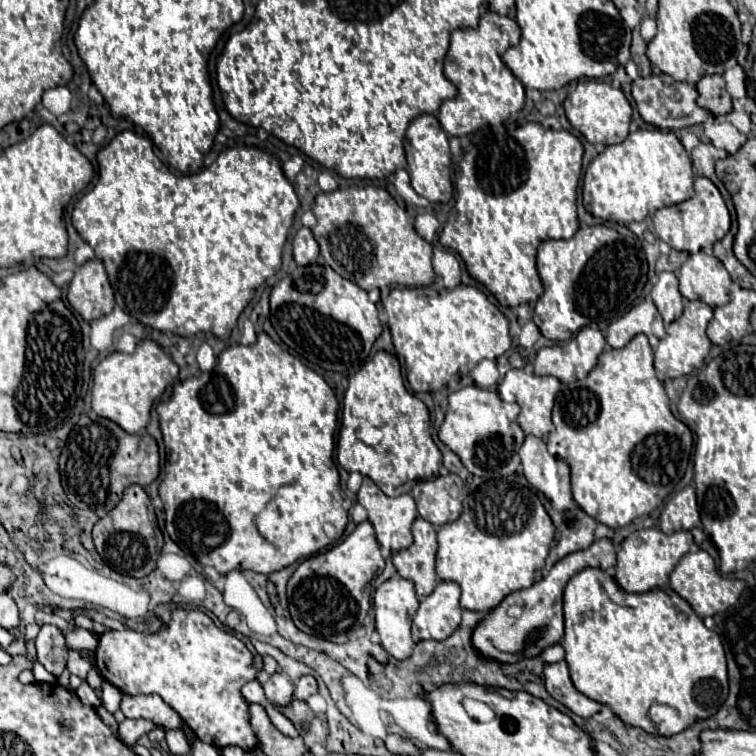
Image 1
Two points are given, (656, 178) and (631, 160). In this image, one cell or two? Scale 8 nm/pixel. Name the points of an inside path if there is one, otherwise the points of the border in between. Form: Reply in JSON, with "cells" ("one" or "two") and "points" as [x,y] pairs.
{"cells":"one","points":[[650,179]]}

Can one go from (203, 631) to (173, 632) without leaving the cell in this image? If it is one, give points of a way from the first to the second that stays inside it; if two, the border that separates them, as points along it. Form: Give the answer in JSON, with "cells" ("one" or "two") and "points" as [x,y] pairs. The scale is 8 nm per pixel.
{"cells":"one","points":[[206,639],[187,649]]}

